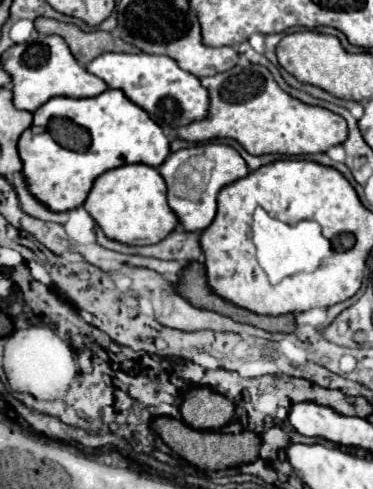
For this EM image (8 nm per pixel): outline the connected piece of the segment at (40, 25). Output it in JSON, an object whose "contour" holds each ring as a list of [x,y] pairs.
{"contour":[[[36,18],[34,24],[40,34],[62,36],[68,42],[74,58],[82,66],[88,66],[96,56],[100,56],[104,52],[134,52],[134,54],[140,52],[136,46],[124,42],[122,38],[114,38],[110,32],[100,32],[100,30],[84,32],[76,24],[58,22],[52,18]]]}

